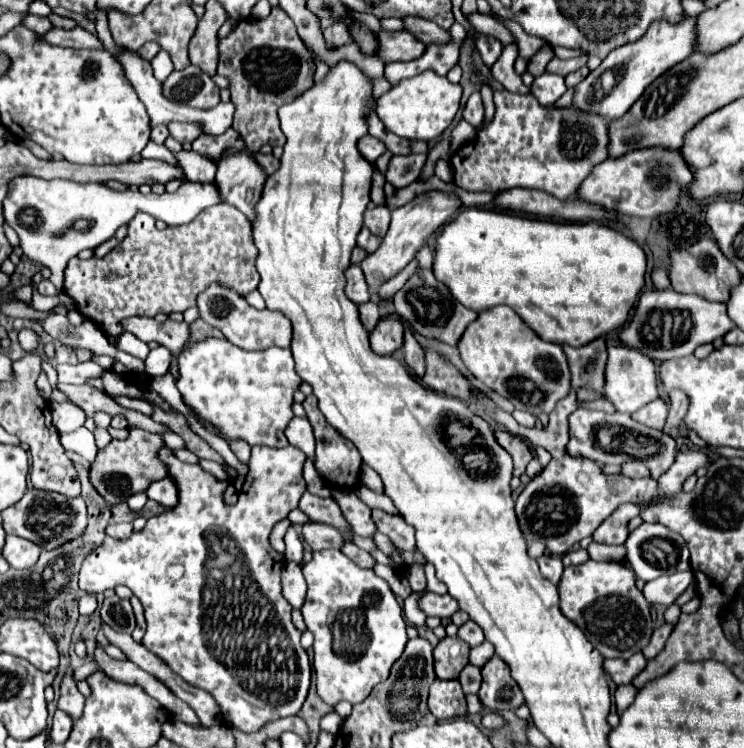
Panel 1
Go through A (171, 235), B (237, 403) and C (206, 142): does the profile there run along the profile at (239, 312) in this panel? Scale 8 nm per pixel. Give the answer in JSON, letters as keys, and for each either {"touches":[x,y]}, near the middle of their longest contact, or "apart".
{"A":{"touches":[220,286]},"B":{"touches":[254,350]},"C":"apart"}

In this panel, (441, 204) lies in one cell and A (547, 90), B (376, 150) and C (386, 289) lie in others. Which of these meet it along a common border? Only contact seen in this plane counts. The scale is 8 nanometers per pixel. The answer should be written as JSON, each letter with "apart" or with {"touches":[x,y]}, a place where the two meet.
{"A":"apart","B":"apart","C":{"touches":[394,275]}}

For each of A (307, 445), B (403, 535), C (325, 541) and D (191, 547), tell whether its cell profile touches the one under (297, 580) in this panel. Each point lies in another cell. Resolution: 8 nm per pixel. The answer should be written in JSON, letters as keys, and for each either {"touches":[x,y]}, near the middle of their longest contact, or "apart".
{"A":"apart","B":"apart","C":"apart","D":{"touches":[281,588]}}

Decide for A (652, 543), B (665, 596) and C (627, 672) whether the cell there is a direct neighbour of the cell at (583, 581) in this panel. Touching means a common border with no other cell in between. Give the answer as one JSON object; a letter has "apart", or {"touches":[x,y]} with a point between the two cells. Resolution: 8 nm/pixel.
{"A":{"touches":[634,572]},"B":{"touches":[645,598]},"C":{"touches":[623,658]}}

